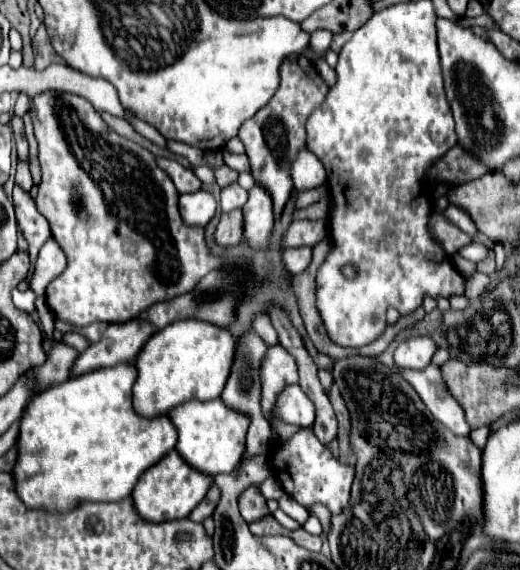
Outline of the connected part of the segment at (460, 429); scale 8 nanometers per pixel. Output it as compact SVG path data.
M428 365L426 371L402 371L402 375L416 389L424 405L440 423L444 423L456 435L470 433L470 425L466 423L464 409L456 403L446 383L442 381L442 373L438 365Z

